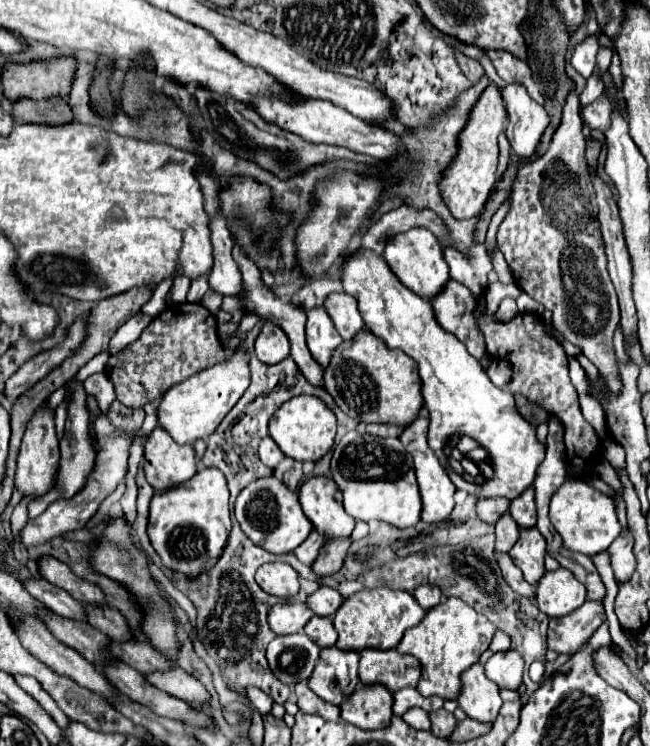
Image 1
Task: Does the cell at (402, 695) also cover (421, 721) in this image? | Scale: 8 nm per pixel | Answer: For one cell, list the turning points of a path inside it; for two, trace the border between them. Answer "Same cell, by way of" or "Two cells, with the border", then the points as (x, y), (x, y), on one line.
Two cells, with the border (403, 717), (403, 714), (405, 714), (407, 710), (416, 707), (422, 708), (423, 710), (426, 710), (429, 713)

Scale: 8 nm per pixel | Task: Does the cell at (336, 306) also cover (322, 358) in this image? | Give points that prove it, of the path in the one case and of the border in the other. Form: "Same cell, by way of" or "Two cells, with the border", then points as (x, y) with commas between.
Two cells, with the border (324, 306), (337, 332), (344, 341)

